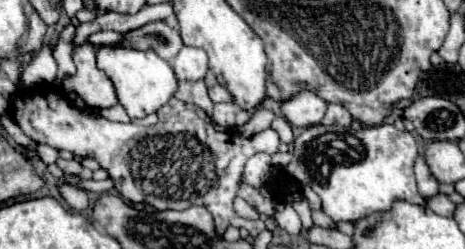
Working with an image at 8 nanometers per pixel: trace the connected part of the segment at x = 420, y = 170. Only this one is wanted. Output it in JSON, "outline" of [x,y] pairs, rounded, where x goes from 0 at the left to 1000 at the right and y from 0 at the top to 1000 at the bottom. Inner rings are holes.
{"outline":[[[899,627],[895,651],[890,651],[890,699],[895,699],[899,763],[903,763],[903,779],[908,779],[912,795],[925,795],[925,787],[933,787],[933,779],[942,771],[942,731],[938,731],[938,715],[925,699],[920,659],[916,659],[916,643],[912,643],[908,627]]]}

